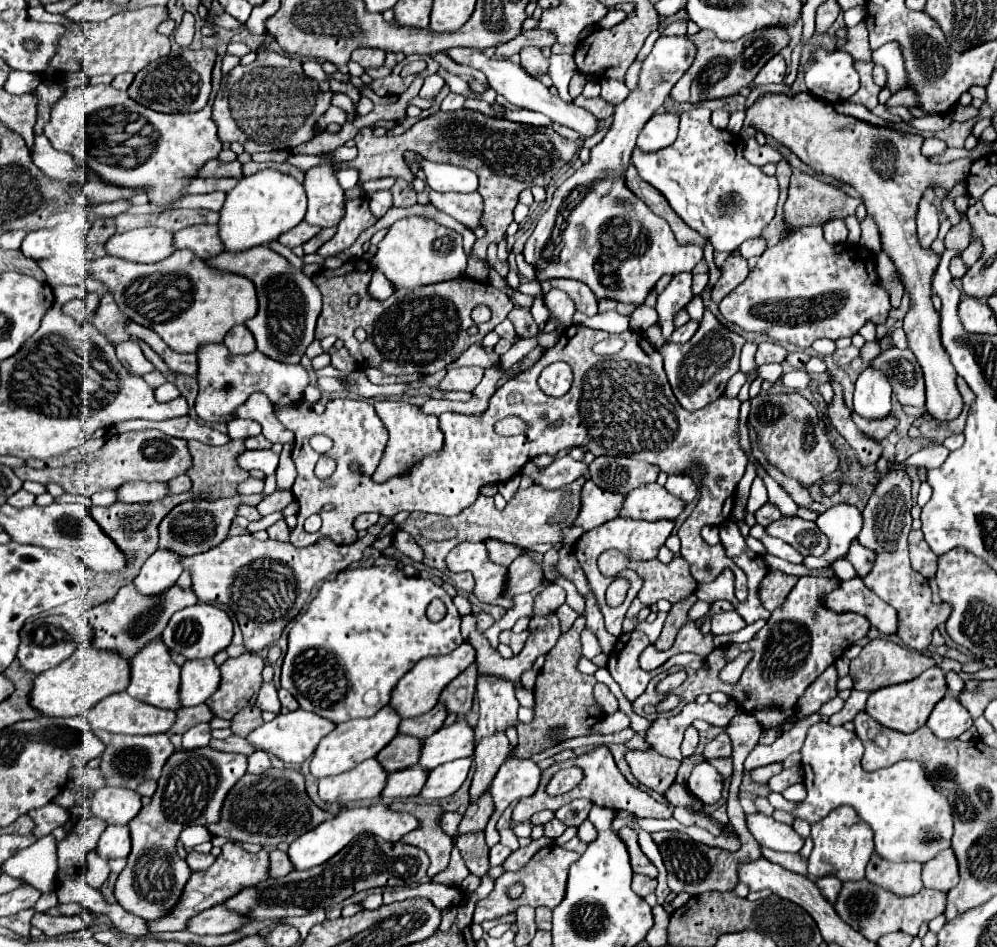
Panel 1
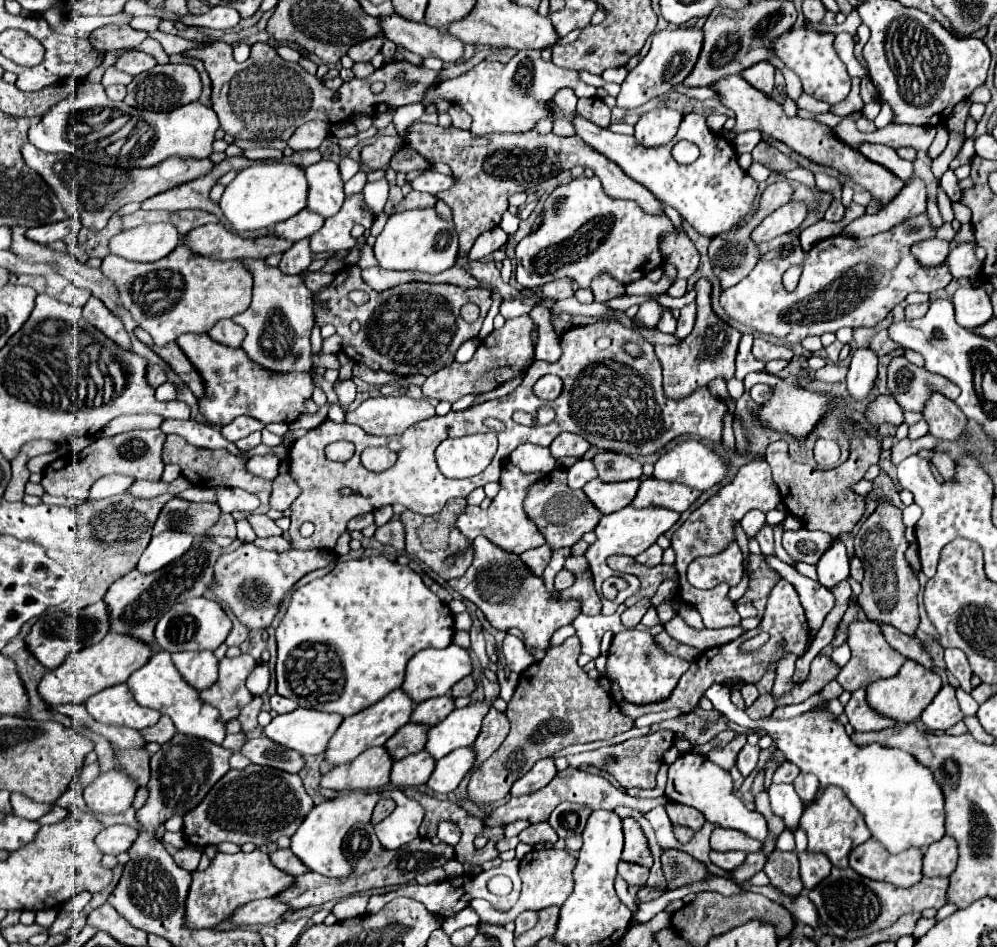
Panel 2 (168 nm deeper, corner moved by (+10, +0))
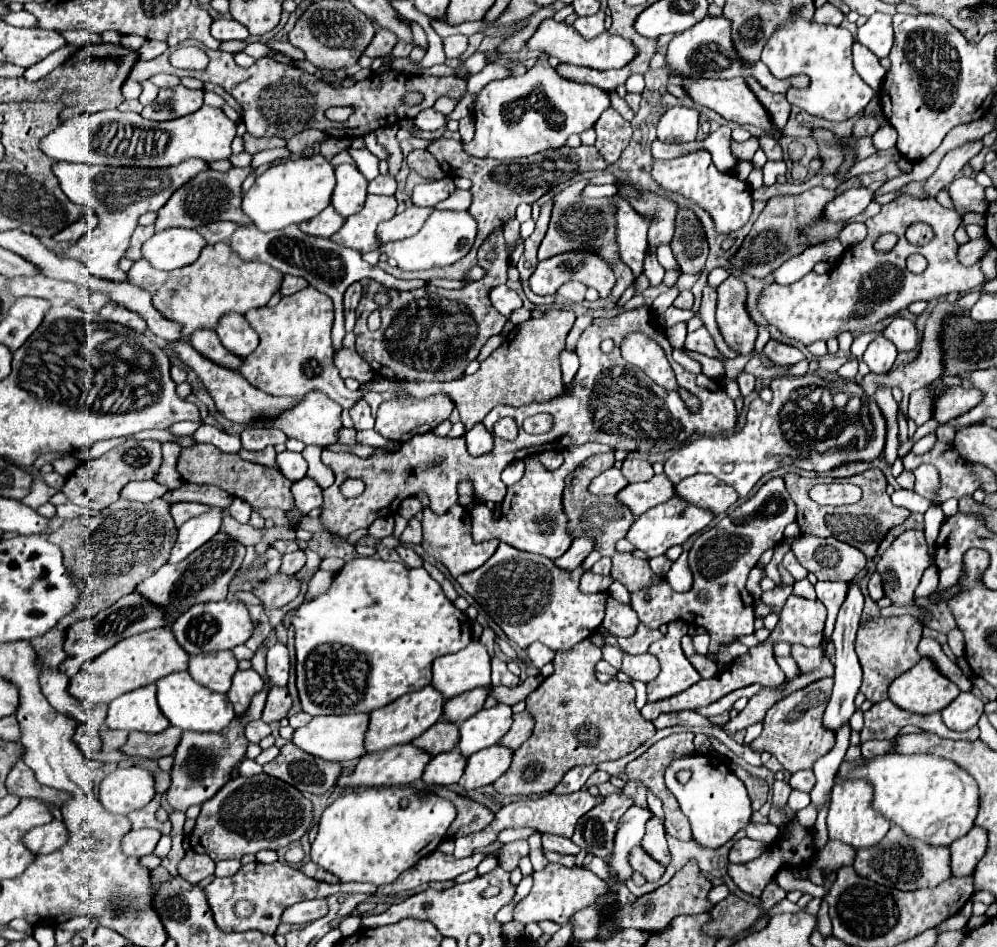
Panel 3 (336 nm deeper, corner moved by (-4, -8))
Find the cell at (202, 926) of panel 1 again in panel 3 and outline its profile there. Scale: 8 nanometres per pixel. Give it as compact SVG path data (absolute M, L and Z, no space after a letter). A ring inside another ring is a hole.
M314 899L314 901L302 901L298 905L290 905L290 909L286 909L282 913L282 923L310 923L314 919L320 919L322 915L326 915L328 911L328 903L326 899Z

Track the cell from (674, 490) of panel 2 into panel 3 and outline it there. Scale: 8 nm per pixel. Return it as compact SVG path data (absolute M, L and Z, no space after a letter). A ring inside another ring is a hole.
M694 475L676 483L676 497L700 509L710 509L714 515L724 513L738 499L734 489L720 483L714 475Z

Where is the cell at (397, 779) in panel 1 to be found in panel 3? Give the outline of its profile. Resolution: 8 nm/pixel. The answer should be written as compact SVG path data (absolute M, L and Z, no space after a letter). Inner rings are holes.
M458 749L438 753L428 761L422 773L422 781L430 787L436 787L436 785L446 787L446 785L456 783L462 777L464 767L466 767L466 757L462 757Z

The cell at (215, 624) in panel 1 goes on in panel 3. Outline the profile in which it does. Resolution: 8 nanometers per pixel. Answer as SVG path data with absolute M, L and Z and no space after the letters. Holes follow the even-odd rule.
M218 601L218 603L200 603L188 609L184 615L180 615L172 623L172 633L178 641L178 645L188 655L200 655L200 653L212 653L212 651L224 651L234 649L238 645L244 645L252 635L252 619L240 601Z

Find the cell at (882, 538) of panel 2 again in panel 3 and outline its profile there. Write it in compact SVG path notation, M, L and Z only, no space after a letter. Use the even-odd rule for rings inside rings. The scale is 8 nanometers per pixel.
M916 529L904 531L898 539L892 541L892 545L880 555L876 571L882 575L882 585L884 585L884 595L892 599L894 607L912 607L916 603L914 591L920 583L920 577L924 569L932 565L932 557L928 555L928 547L924 541L924 533Z

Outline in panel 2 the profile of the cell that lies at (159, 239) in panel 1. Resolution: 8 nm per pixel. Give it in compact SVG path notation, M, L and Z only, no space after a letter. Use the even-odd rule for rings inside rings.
M152 223L128 229L112 237L110 251L130 261L152 263L180 245L180 233L172 223Z

